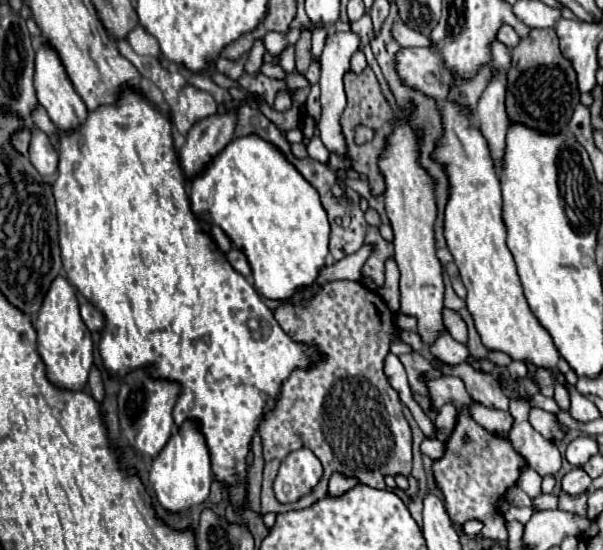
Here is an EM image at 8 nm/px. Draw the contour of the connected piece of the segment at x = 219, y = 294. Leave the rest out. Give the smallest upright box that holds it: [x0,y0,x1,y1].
[52,91,306,511]

